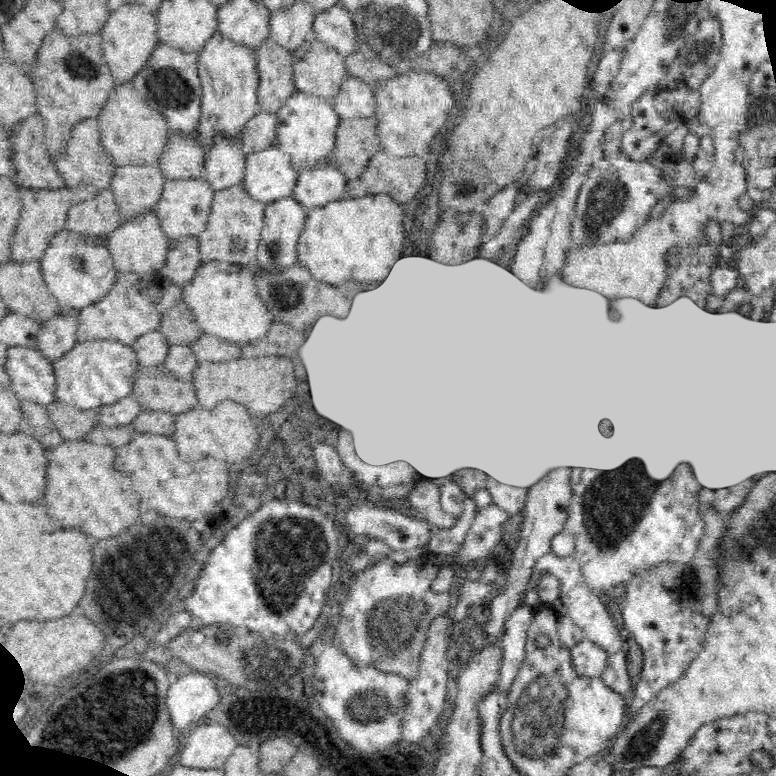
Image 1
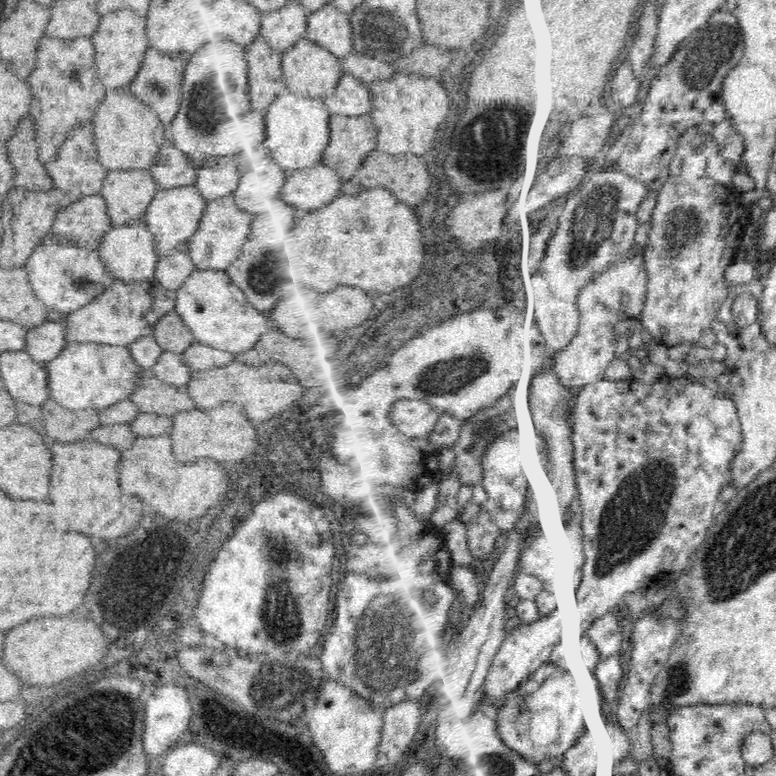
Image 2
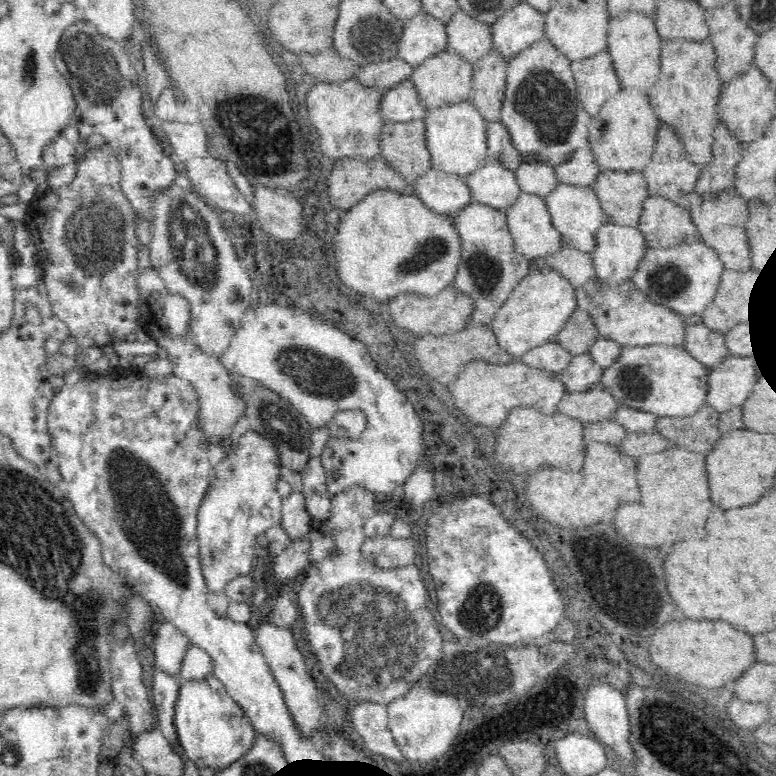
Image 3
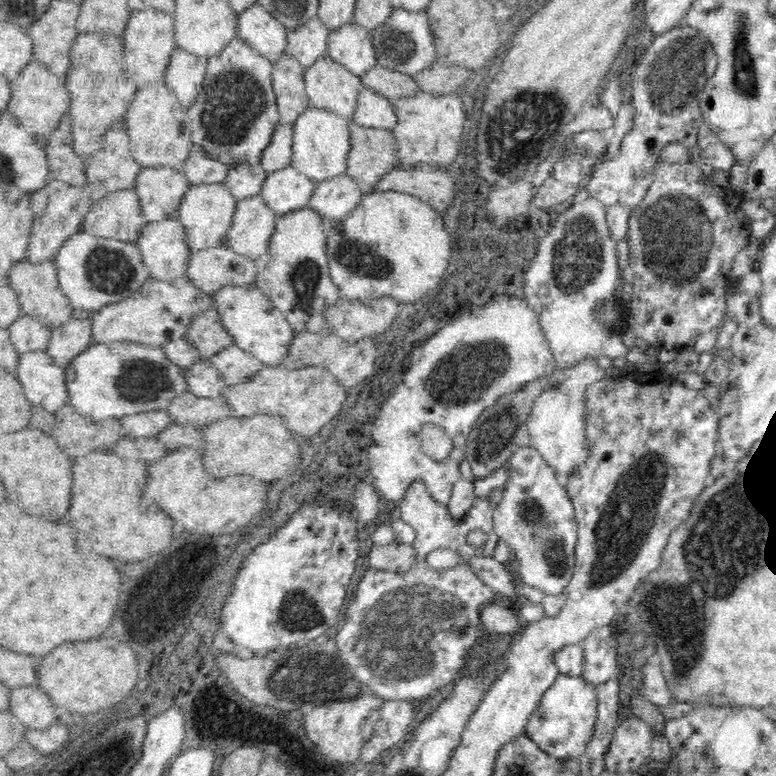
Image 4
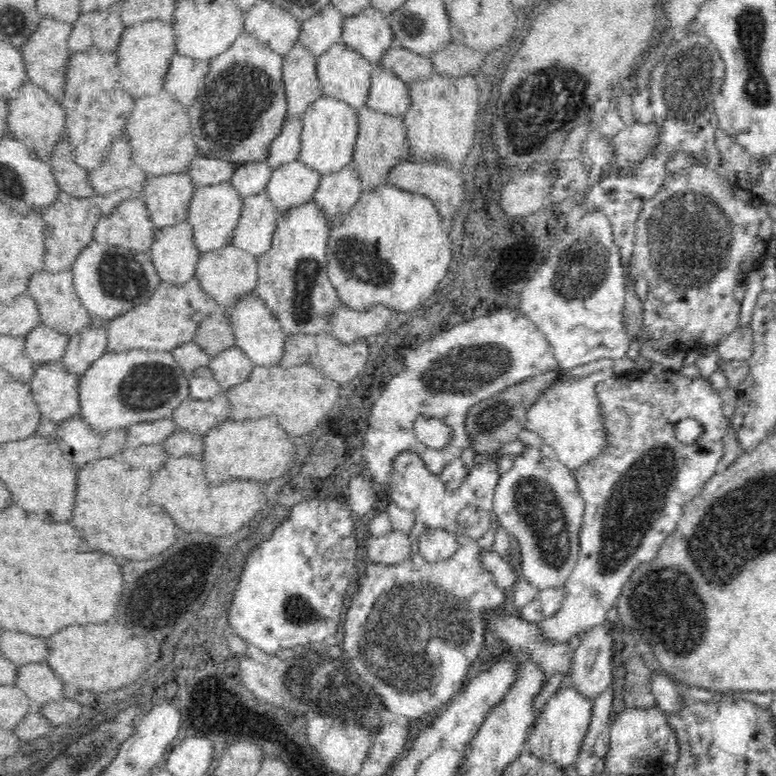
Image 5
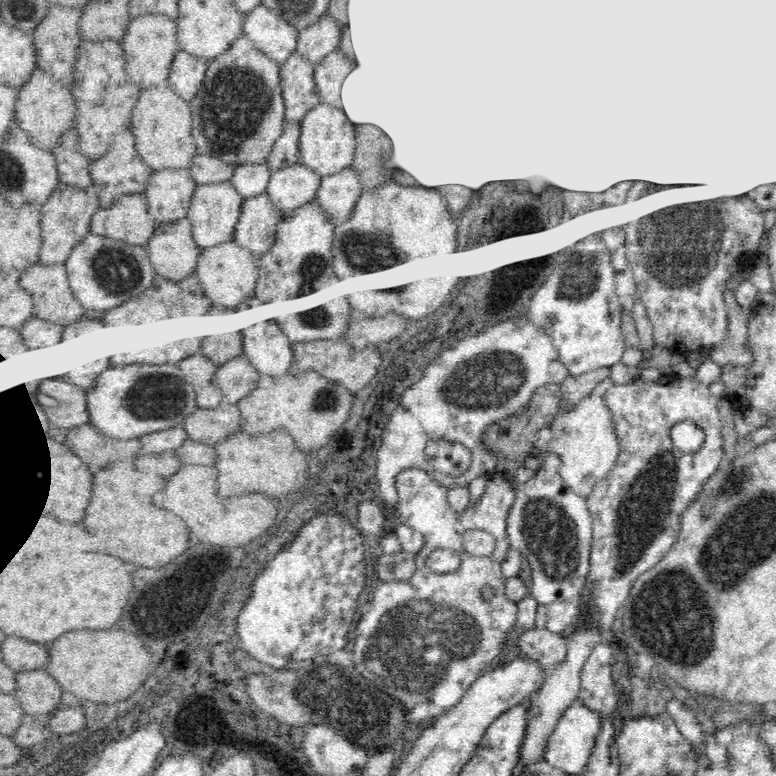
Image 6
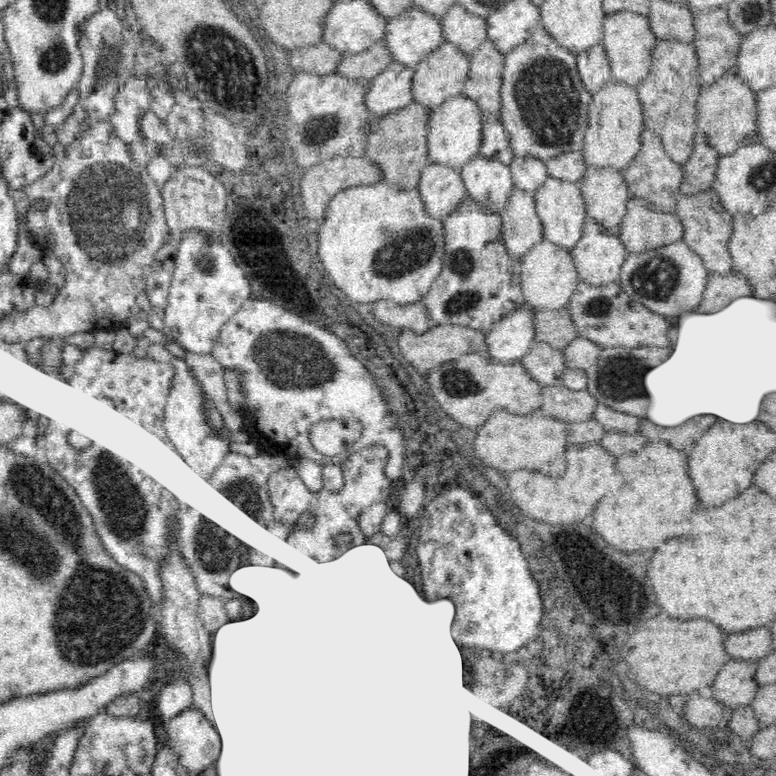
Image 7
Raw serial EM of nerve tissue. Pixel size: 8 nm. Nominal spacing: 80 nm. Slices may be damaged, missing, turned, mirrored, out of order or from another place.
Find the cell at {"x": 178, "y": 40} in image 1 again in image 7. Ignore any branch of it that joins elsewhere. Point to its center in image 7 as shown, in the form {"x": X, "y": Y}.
{"x": 572, "y": 17}

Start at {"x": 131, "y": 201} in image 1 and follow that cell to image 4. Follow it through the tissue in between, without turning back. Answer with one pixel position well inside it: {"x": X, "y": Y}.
{"x": 159, "y": 191}

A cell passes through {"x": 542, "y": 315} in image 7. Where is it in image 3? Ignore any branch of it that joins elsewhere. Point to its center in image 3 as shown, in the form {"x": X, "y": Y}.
{"x": 579, "y": 334}

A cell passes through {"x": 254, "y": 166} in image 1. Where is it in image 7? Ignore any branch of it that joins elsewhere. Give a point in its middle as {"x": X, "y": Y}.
{"x": 490, "y": 182}

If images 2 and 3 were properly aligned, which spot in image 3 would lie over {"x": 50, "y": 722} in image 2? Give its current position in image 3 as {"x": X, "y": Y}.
{"x": 710, "y": 722}

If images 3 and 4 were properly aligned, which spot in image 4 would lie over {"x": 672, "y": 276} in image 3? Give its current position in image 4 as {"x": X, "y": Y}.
{"x": 100, "y": 266}

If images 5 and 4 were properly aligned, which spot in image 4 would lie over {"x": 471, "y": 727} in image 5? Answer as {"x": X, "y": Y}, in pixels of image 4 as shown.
{"x": 472, "y": 709}

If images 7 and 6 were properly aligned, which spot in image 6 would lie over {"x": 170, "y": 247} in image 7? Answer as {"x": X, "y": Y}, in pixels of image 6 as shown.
{"x": 616, "y": 267}

